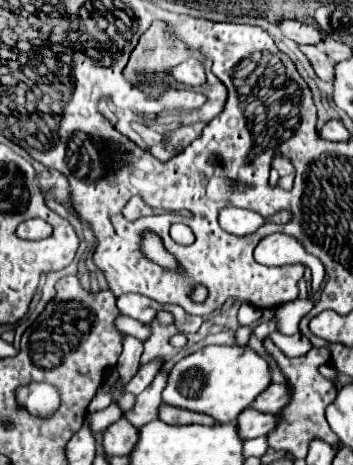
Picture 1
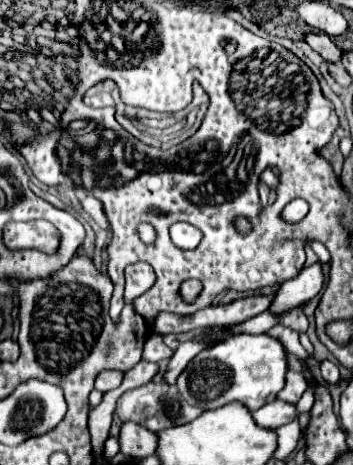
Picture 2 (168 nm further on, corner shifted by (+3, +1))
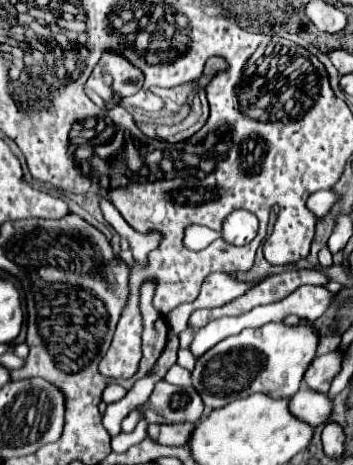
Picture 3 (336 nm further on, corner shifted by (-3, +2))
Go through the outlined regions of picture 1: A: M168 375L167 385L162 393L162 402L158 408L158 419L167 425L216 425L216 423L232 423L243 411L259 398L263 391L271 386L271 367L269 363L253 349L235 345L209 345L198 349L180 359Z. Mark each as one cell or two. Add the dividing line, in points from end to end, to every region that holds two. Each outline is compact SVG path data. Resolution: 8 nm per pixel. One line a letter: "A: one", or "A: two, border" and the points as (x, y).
A: two, border (162, 402), (203, 412), (216, 422)

